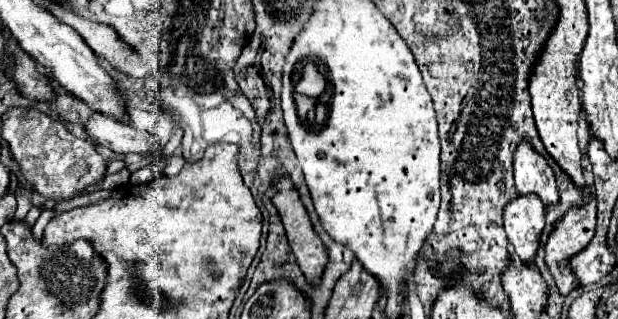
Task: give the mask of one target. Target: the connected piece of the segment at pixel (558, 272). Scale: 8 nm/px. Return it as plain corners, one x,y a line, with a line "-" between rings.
593,198
583,208
571,208
571,212
567,212
557,222
555,230
551,232
551,236
549,236
547,244
545,244
545,262
547,262
547,266
549,266
549,270
551,270
553,278
555,278
555,284
557,284
557,288
559,288
559,292
563,296
567,296
571,290
581,286
579,278
575,276
573,268
569,266
569,260
571,260
571,256
575,256
581,250
585,250
585,246
591,242
591,238
595,234
595,216
597,216
597,206
595,206

